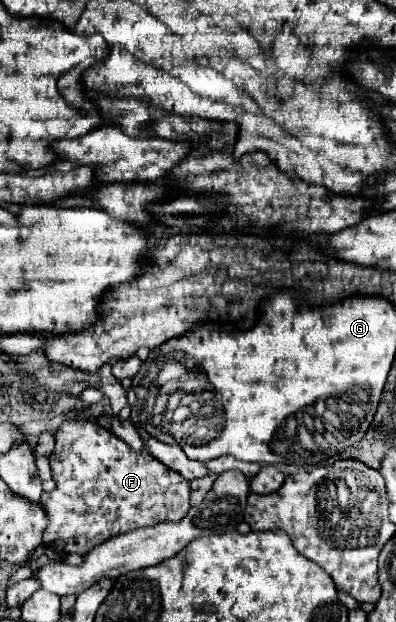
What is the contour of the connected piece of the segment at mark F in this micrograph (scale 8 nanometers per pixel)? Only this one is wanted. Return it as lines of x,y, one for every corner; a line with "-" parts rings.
81,418
63,422
55,434
55,440
55,450
49,456
49,464
57,488
41,496
41,506
49,516
49,526
43,532
43,544
47,548
53,548
63,554
77,552
83,556
91,548
107,542
113,536
135,528
155,526
159,522
177,522
183,518
183,514
187,514
191,494
189,482
183,476
175,474
175,470
169,472
169,468
163,466
151,454
139,454
131,450
123,440
115,438
115,434
99,426
95,420

